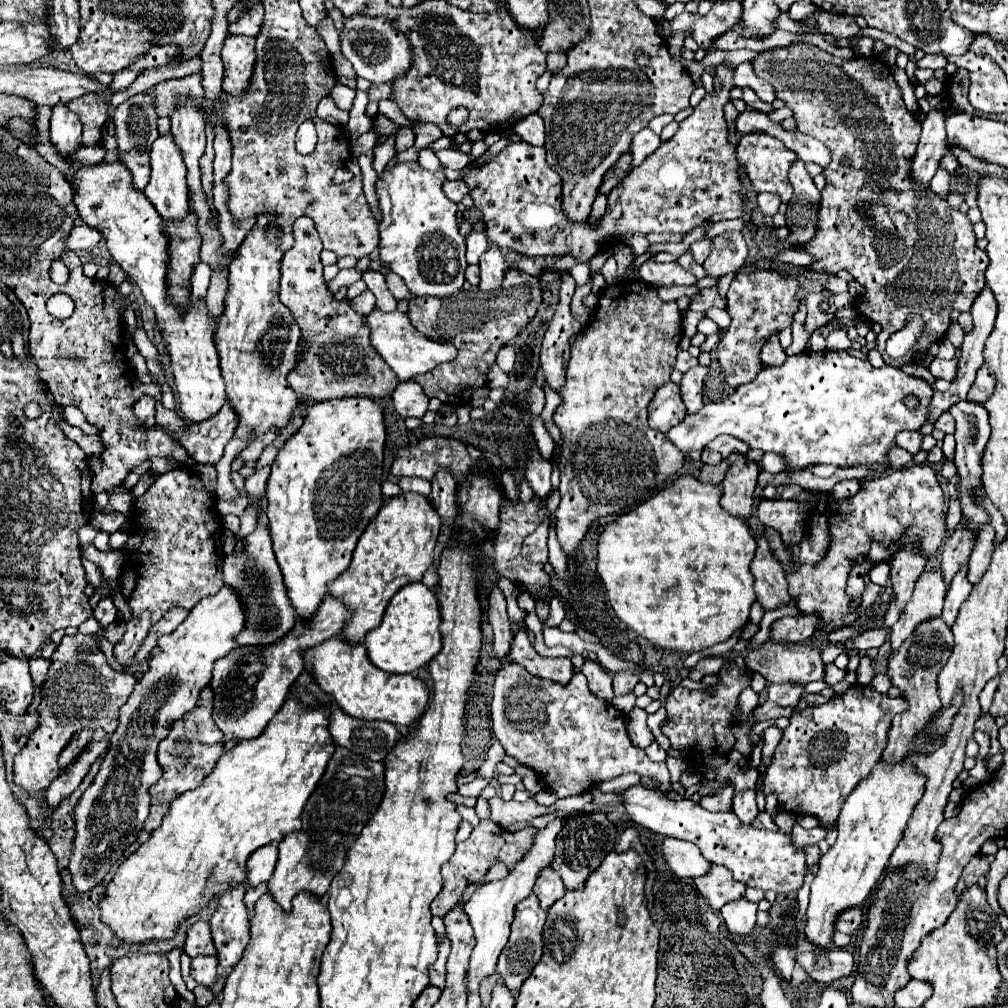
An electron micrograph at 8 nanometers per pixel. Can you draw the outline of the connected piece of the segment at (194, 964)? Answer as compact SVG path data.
M215 956L193 958L191 960L191 978L201 986L211 988L217 978L217 958Z

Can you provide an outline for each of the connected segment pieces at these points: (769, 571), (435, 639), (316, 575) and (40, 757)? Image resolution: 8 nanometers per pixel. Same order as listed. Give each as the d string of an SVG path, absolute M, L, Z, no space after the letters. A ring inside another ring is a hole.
M757 534L757 552L751 562L751 572L755 576L755 594L757 602L765 610L775 610L781 604L789 604L791 596L787 592L785 568L773 560L773 552L769 552L769 542L765 534Z
M421 582L407 584L391 598L383 622L365 636L365 648L371 664L391 674L411 674L417 668L429 664L441 650L439 624L441 616L435 592Z
M365 396L325 400L307 408L303 426L279 450L267 482L267 518L273 552L283 572L287 596L299 620L311 620L317 612L327 584L343 574L351 562L355 544L369 520L379 512L381 500L381 462L385 444L383 410Z
M79 632L75 636L65 636L53 654L49 676L41 686L39 728L31 734L25 748L15 756L15 784L29 794L43 792L59 772L57 758L61 750L83 726L89 726L91 730L103 728L107 734L113 734L119 724L119 708L133 692L133 686L135 678L131 674L109 668L105 656L97 648L95 636L85 636ZM87 646L93 648L91 654L85 654Z

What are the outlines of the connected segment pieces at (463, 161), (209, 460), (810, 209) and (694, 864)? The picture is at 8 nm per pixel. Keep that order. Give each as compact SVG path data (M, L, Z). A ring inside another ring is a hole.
M439 150L435 152L435 156L439 158L439 162L447 168L453 168L453 170L461 170L469 164L469 156L463 154L461 150Z
M225 402L217 416L205 420L203 424L187 424L183 432L173 432L173 440L183 444L189 456L199 464L217 464L235 428L237 412L233 412L229 402Z
M795 160L795 164L791 166L789 180L795 190L785 214L791 234L785 240L773 240L777 248L795 248L797 244L807 244L813 238L813 232L817 232L817 208L821 194L815 188L813 178L807 174L801 160Z
M665 838L661 844L661 852L671 872L679 878L703 876L709 870L709 862L701 856L699 848L689 842L681 842L677 838Z

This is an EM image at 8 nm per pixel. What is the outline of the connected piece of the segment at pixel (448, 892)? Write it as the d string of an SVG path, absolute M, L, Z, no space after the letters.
M481 820L479 826L473 828L471 836L465 840L465 842L459 842L457 844L457 850L455 854L451 856L451 860L441 868L441 874L443 874L443 888L441 892L437 894L437 898L433 900L431 904L431 912L433 914L439 914L439 916L445 916L447 910L451 910L455 906L455 902L461 898L461 894L465 892L465 888L471 884L471 882L479 882L485 872L491 868L491 864L495 860L507 864L507 866L513 866L515 860L525 854L525 850L533 844L533 836L535 836L535 828L525 828L521 832L507 832L505 828L497 826L495 822L491 820Z

